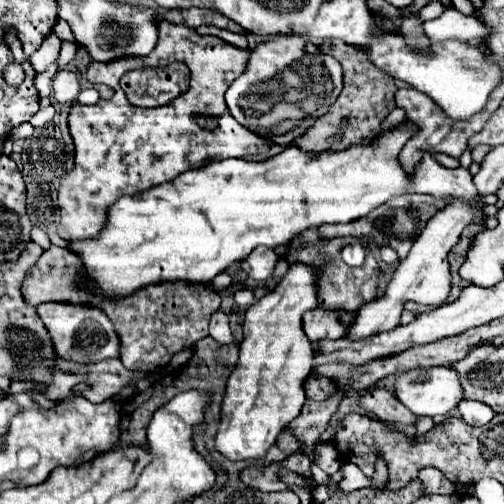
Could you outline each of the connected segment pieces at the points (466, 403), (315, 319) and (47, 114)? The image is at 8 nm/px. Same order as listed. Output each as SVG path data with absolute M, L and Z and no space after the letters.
M462 399L458 403L458 413L472 427L482 427L482 425L490 423L494 417L494 411L488 405L484 405L480 401L470 401L470 399Z
M310 309L304 313L304 331L308 335L310 341L318 341L322 337L330 337L330 339L338 339L344 337L346 331L350 329L350 325L356 321L358 311L344 311L344 323L338 317L338 311L330 311L330 309Z
M50 105L45 109L39 110L29 121L35 128L43 127L46 123L49 123L56 113L55 107Z

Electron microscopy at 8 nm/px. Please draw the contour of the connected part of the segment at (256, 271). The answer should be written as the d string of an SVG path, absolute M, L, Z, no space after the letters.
M256 247L246 259L242 259L240 269L248 273L248 277L258 279L258 281L266 281L268 277L272 277L274 265L278 261L278 253L270 247Z

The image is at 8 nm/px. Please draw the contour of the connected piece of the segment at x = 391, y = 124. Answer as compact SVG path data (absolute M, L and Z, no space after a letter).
M396 107L387 118L383 121L381 125L381 132L391 130L401 124L406 118L406 113L404 109Z

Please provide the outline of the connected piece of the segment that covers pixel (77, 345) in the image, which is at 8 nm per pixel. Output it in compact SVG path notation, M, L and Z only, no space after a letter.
M42 303L36 307L38 317L42 319L46 331L52 339L52 349L56 357L76 363L96 363L102 359L118 357L118 335L114 333L112 321L100 311L90 309L86 305L58 305L58 303Z

